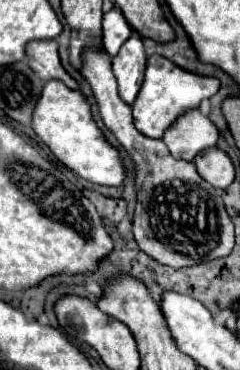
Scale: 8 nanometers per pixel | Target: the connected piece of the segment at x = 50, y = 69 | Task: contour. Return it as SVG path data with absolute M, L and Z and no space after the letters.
M44 39L44 41L30 41L26 45L26 57L30 69L42 77L42 81L58 79L68 89L76 89L78 83L64 71L60 57L58 57L58 43L56 39Z

